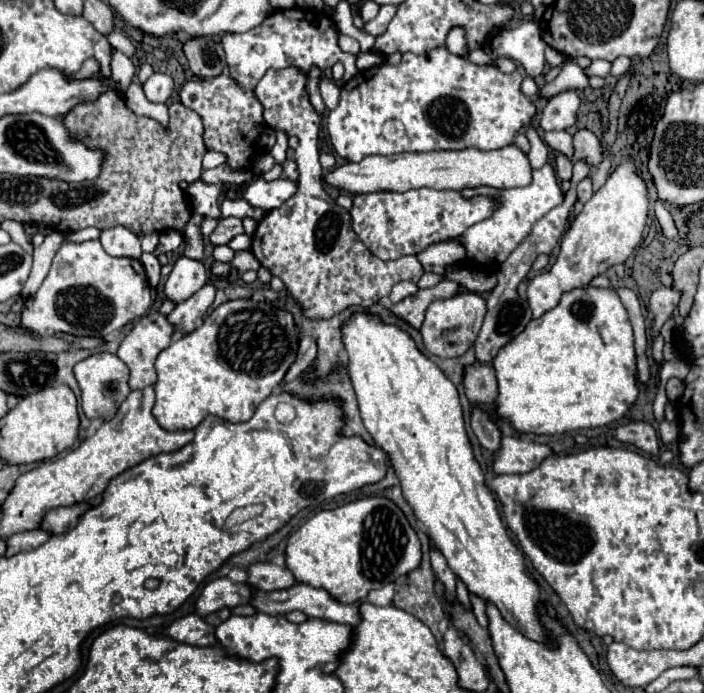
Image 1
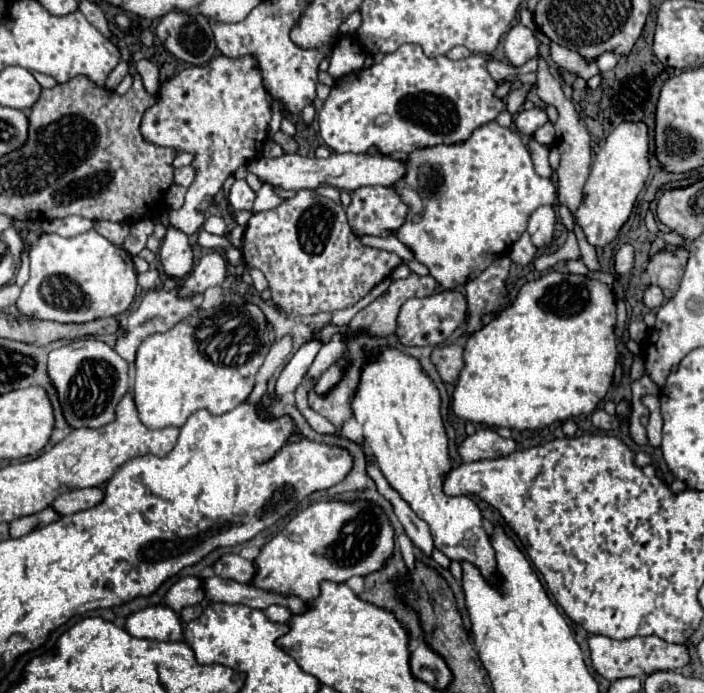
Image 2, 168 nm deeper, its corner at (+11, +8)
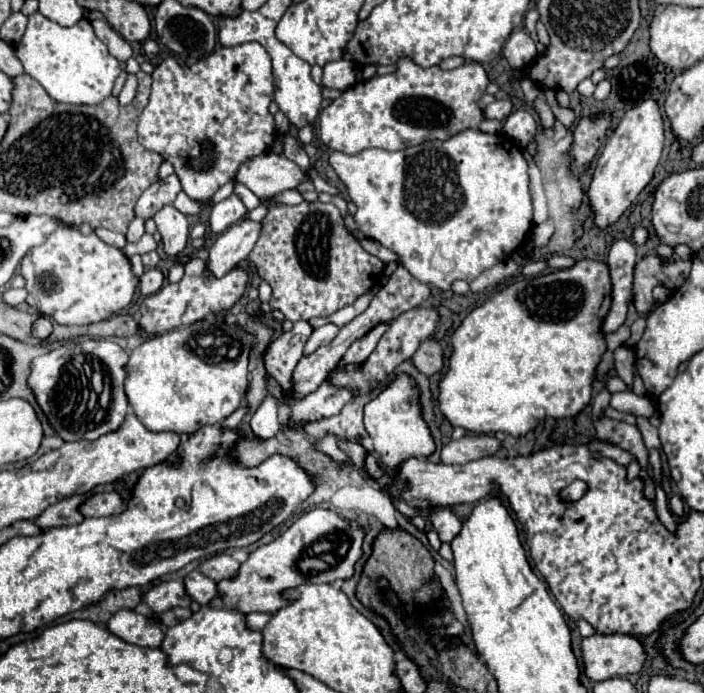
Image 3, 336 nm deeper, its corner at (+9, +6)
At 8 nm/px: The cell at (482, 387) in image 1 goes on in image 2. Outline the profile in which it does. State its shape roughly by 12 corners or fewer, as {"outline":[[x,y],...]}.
{"outline":[[438,346],[432,362],[446,384],[456,384],[464,368],[464,348]]}

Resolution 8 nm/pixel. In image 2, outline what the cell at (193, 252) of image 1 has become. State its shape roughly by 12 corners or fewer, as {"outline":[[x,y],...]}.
{"outline":[[252,56],[160,88],[142,136],[196,154],[170,224],[188,236],[262,152],[270,96]]}

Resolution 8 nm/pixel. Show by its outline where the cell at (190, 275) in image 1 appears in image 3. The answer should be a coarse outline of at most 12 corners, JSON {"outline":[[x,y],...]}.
{"outline":[[164,206],[154,222],[164,252],[176,256],[188,242],[186,214]]}

